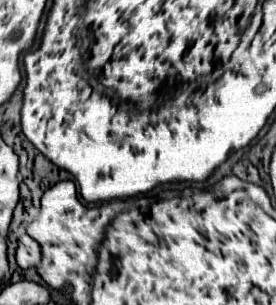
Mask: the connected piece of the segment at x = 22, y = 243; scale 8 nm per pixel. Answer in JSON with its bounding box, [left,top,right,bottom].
[16,234,40,268]

